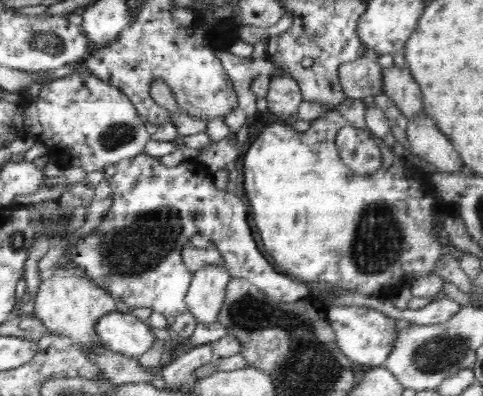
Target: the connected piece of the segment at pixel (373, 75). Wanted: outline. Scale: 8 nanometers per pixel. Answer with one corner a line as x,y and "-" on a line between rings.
368,51
363,57
339,66
339,81
349,99
363,99
383,94
383,71
377,61
380,54

